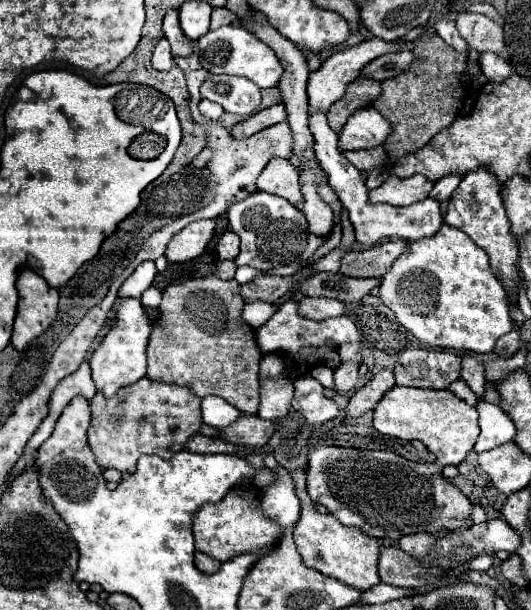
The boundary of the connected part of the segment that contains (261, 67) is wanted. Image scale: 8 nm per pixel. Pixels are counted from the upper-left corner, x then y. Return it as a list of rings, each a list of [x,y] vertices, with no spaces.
[[[225,25],[215,31],[207,31],[197,39],[199,43],[199,59],[201,65],[209,73],[225,73],[225,75],[239,75],[251,79],[261,89],[275,87],[279,83],[279,77],[283,75],[283,67],[279,65],[277,55],[269,45],[265,45],[261,39],[251,35],[245,27],[239,25]]]

